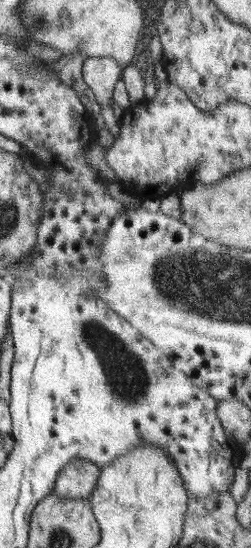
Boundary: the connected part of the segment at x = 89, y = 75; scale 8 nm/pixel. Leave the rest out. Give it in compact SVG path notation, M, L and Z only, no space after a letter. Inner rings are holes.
M88 57L83 71L84 82L91 87L97 100L119 116L122 110L113 103L113 96L115 84L123 80L124 66L116 58Z

